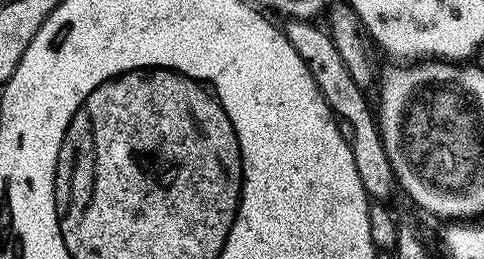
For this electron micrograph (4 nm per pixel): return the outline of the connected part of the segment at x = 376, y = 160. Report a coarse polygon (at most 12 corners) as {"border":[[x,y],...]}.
{"border":[[288,19],[325,102],[349,133],[361,186],[397,192],[368,93],[353,82],[330,31]]}

